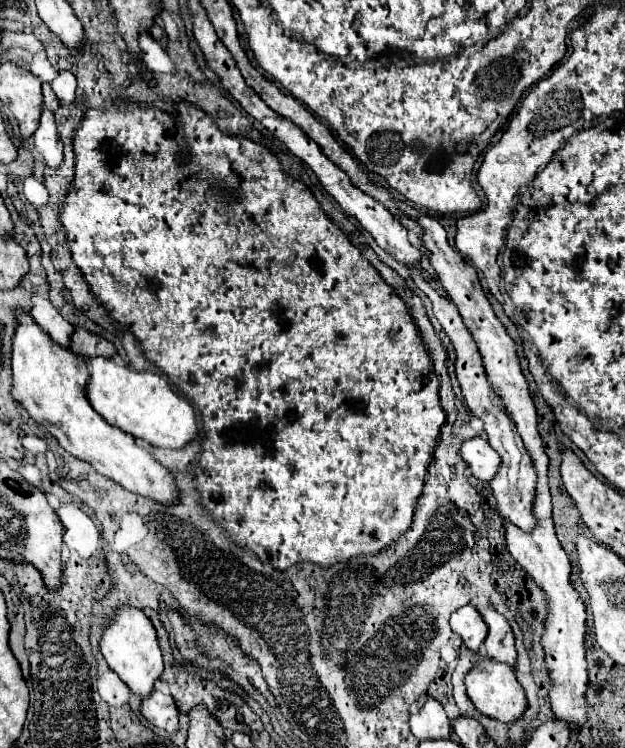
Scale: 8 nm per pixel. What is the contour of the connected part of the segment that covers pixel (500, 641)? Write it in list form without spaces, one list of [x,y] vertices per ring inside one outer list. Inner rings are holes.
[[[493,606],[477,608],[481,618],[485,620],[489,634],[485,638],[485,650],[491,658],[497,658],[499,662],[507,662],[509,666],[515,666],[515,642],[513,642],[513,630],[503,614],[499,614]]]

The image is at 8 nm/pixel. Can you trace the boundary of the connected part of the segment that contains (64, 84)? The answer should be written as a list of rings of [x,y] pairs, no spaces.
[[[61,70],[59,76],[51,82],[51,88],[59,98],[59,104],[69,106],[75,98],[75,76],[67,70]]]

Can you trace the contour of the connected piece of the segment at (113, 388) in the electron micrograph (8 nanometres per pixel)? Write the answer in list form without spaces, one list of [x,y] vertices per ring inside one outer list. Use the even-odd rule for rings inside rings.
[[[91,358],[91,376],[87,382],[87,398],[97,414],[101,414],[111,426],[121,428],[127,434],[143,438],[151,446],[159,448],[183,448],[197,434],[195,410],[173,392],[169,382],[149,370],[135,370],[133,366],[121,366],[113,358]]]

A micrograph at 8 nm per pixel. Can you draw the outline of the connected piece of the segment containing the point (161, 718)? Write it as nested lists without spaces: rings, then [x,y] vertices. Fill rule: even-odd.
[[[153,690],[147,698],[141,700],[141,714],[157,728],[175,732],[179,728],[179,712],[169,694]]]

